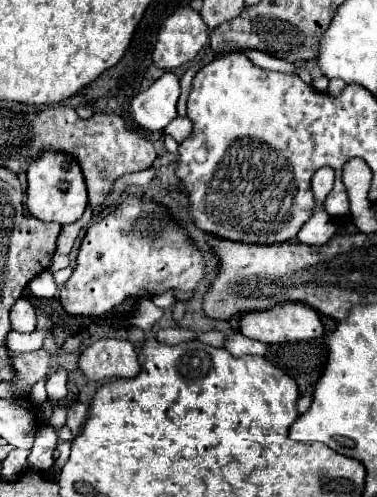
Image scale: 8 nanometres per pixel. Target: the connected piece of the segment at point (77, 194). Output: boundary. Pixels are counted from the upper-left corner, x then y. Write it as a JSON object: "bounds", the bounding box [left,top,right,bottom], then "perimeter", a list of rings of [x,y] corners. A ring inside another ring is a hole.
{"bounds":[25,152,87,226],"perimeter":[[[47,152],[45,156],[41,156],[29,166],[27,180],[29,180],[29,188],[27,188],[25,206],[33,218],[43,222],[57,222],[65,226],[77,222],[83,216],[87,208],[87,188],[81,168],[73,158],[65,154]]]}

